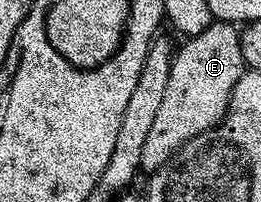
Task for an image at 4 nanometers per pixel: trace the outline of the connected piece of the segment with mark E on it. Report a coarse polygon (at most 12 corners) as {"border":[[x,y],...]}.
{"border":[[214,20],[173,56],[140,168],[220,123],[245,72]]}

